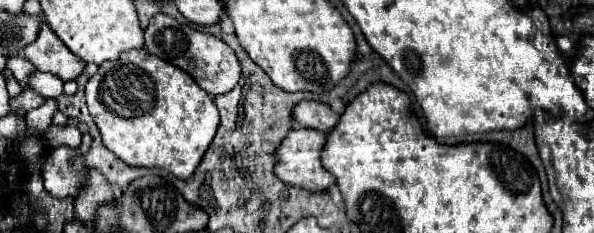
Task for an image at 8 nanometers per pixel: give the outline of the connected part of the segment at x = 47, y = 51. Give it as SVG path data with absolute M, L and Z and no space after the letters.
M41 20L39 28L39 38L25 46L23 50L25 60L29 60L39 72L49 72L59 76L63 82L75 80L85 64L69 52L69 48L51 32L45 20Z

